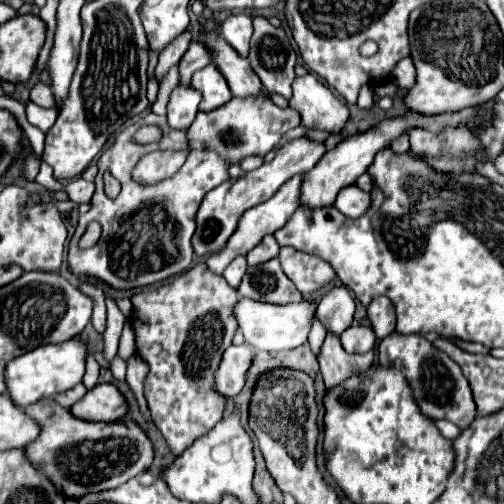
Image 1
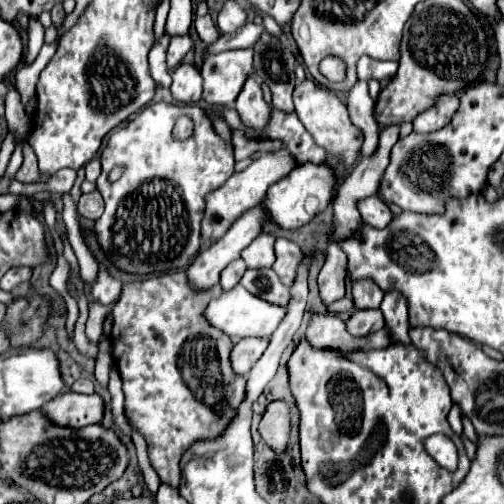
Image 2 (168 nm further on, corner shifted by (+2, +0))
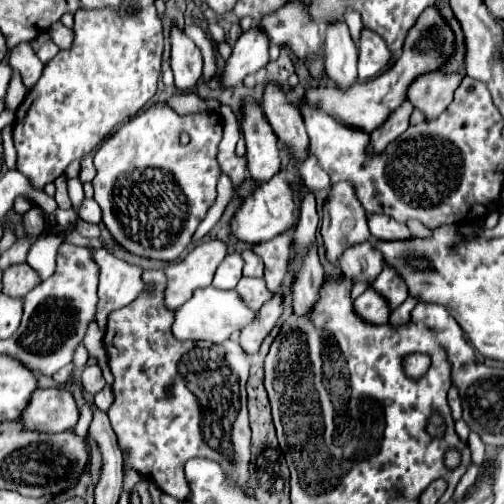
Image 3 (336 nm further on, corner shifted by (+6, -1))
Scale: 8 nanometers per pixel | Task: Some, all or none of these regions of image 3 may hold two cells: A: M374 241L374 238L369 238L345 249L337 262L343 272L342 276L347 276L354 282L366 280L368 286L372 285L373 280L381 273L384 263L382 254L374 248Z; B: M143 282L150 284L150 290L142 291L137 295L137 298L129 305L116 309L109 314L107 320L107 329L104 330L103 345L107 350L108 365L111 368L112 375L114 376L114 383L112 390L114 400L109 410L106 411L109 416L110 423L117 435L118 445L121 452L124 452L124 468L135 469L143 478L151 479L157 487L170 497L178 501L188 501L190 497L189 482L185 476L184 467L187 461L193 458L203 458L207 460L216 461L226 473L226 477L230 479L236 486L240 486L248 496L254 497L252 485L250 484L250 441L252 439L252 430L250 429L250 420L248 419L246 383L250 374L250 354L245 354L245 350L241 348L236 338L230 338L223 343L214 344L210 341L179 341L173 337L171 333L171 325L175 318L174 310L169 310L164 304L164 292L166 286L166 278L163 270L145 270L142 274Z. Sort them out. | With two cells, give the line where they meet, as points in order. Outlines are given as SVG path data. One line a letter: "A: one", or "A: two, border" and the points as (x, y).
A: one
B: one

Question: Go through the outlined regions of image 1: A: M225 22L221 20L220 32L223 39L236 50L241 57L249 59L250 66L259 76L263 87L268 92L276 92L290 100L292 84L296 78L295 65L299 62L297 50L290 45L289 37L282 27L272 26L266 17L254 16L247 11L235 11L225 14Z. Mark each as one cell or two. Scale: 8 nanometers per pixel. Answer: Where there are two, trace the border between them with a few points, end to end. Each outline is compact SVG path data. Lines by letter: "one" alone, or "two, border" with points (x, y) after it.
A: two, border (252, 17), (253, 31), (247, 49), (248, 58)

